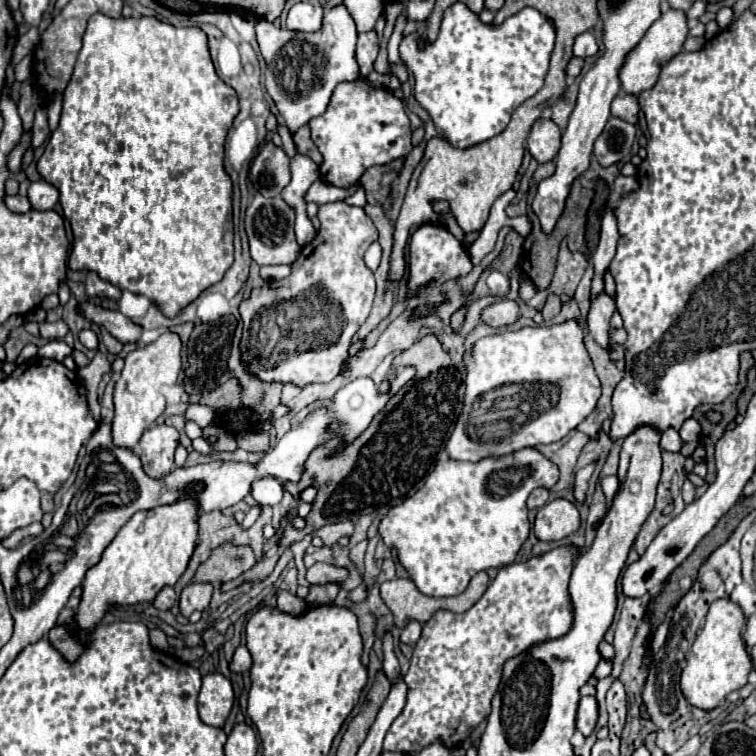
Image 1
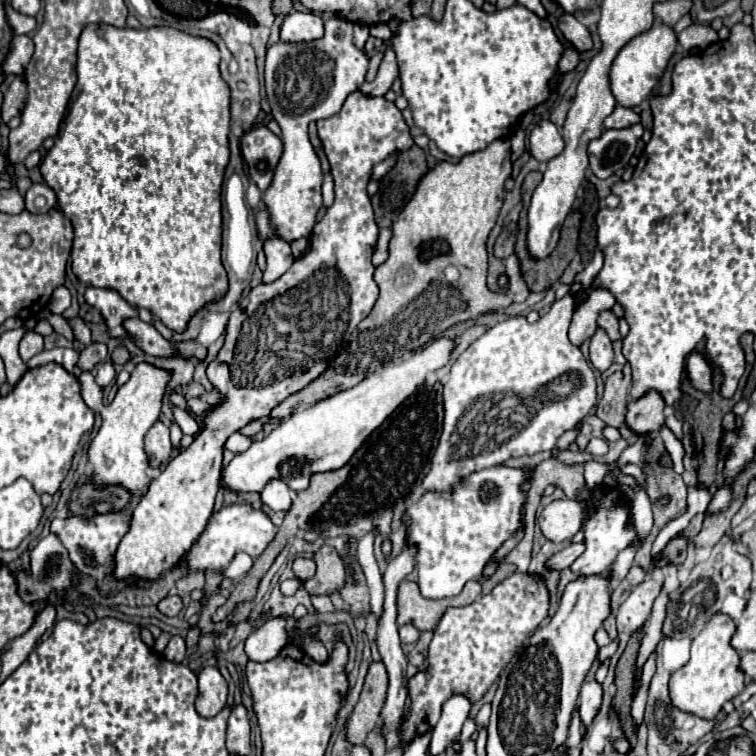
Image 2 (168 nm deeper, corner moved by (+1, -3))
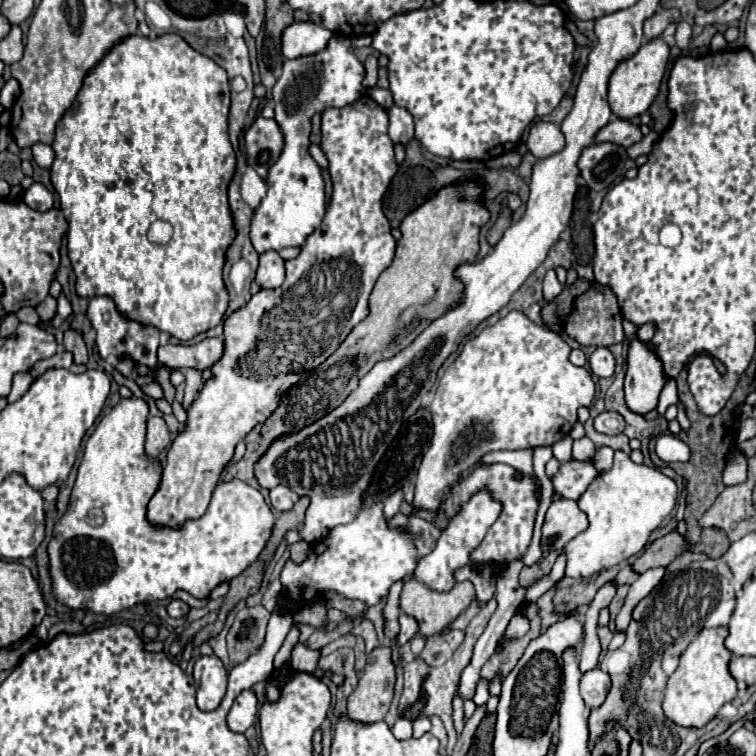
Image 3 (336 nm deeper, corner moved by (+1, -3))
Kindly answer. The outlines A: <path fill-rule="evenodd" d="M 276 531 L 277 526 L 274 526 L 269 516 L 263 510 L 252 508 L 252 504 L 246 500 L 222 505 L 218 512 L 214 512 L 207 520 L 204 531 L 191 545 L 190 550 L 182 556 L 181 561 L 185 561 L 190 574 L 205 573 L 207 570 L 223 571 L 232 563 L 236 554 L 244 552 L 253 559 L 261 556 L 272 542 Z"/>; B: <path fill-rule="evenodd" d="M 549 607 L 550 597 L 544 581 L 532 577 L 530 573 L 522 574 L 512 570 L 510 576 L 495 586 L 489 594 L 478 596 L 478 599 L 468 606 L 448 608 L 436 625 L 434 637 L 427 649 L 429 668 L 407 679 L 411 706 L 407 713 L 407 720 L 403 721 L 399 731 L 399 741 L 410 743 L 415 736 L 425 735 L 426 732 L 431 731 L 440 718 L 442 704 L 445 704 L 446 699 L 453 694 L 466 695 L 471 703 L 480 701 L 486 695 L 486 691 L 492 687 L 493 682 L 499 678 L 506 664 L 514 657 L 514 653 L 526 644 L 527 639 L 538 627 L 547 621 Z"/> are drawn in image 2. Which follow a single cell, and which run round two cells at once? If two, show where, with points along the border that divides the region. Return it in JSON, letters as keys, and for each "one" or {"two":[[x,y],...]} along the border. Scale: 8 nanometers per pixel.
{"A":"one","B":"one"}

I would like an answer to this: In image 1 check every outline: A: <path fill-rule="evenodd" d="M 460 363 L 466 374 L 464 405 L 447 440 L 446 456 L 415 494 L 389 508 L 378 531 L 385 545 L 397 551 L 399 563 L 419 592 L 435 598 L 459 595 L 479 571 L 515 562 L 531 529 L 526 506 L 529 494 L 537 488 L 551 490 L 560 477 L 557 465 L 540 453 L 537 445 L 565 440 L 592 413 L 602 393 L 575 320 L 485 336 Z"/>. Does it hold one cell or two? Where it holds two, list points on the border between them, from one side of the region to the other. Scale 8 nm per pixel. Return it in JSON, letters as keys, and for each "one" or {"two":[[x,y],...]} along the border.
{"A":{"two":[[536,447],[519,448],[502,455],[485,456],[475,461],[445,456]]}}

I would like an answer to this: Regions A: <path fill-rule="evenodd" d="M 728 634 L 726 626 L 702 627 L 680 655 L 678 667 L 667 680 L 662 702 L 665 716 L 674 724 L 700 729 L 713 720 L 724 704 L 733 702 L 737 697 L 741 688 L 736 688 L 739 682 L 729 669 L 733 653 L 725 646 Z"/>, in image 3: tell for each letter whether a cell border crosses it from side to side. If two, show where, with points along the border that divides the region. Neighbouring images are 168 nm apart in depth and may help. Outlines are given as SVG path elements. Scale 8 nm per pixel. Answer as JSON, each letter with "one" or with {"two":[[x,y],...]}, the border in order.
{"A":"one"}

